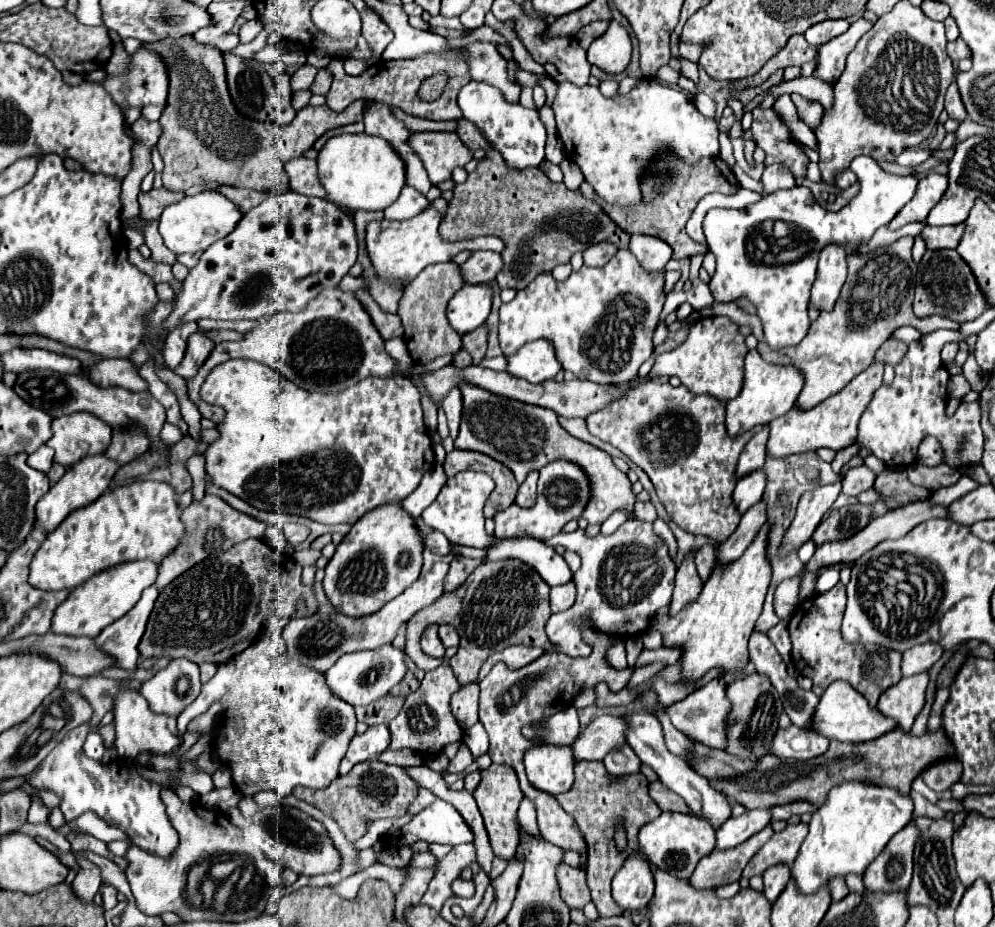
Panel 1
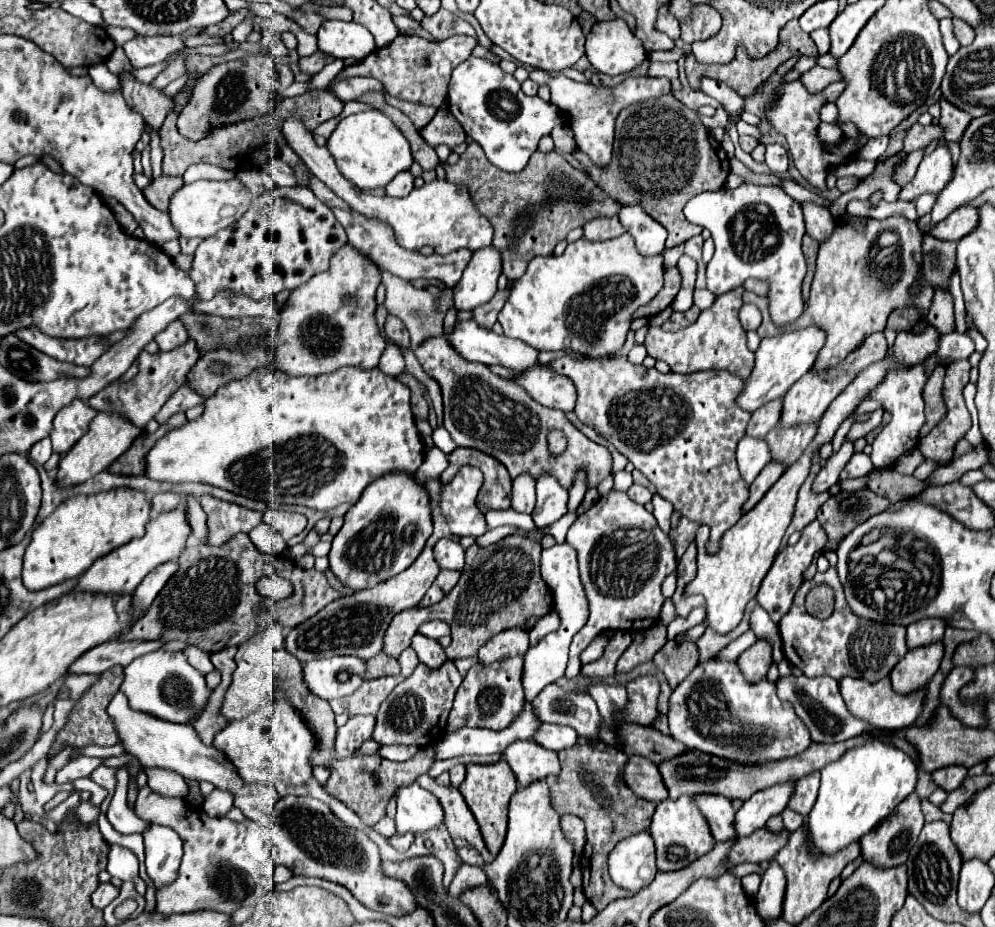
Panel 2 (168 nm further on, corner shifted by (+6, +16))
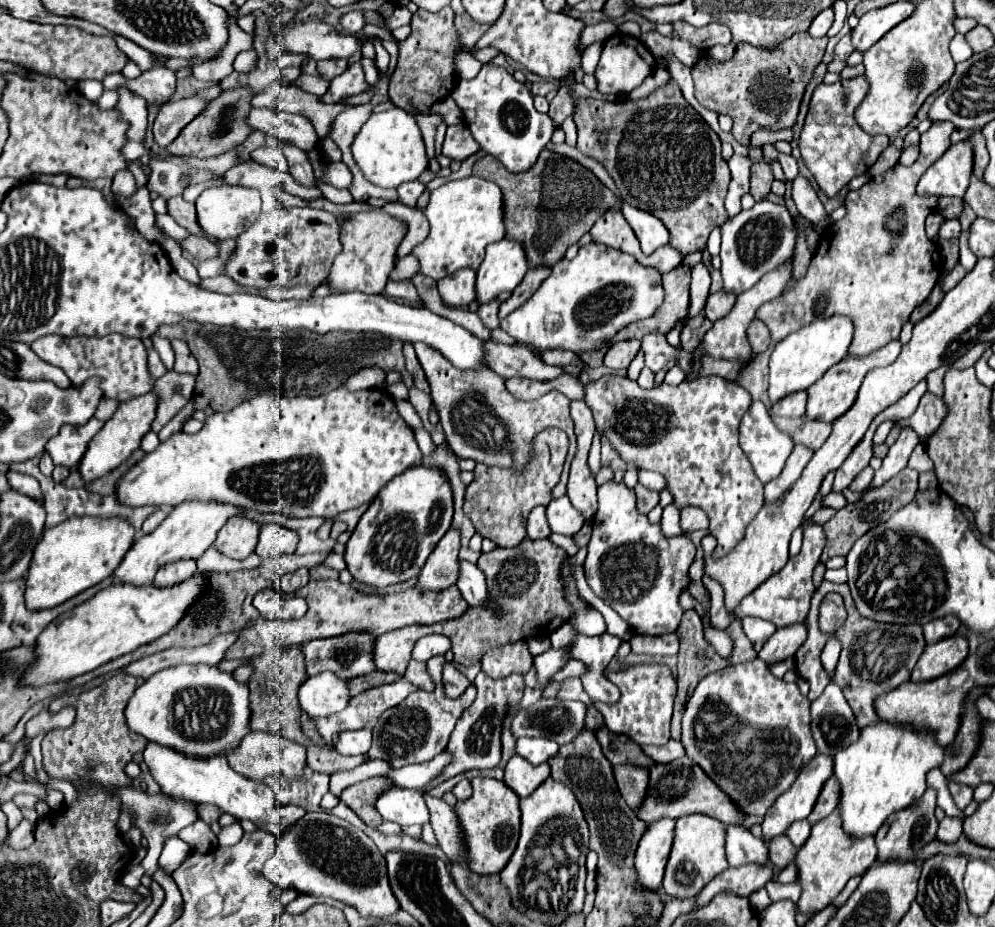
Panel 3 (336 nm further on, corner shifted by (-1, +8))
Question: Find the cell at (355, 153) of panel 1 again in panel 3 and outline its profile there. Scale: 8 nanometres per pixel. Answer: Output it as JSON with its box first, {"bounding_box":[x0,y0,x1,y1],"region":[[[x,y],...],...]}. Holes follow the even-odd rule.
{"bounding_box":[353,108,429,188],"region":[[[391,108],[387,112],[373,114],[365,122],[353,142],[353,158],[363,170],[365,178],[383,188],[397,188],[403,182],[417,180],[429,164],[417,120],[413,114],[401,108]]]}

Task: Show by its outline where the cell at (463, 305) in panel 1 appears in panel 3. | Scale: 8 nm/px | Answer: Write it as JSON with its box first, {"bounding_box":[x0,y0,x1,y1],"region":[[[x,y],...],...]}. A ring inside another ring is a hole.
{"bounding_box":[477,238,529,304],"region":[[[509,238],[489,244],[485,260],[477,270],[477,300],[487,304],[503,290],[513,292],[527,270],[529,264],[521,244]]]}

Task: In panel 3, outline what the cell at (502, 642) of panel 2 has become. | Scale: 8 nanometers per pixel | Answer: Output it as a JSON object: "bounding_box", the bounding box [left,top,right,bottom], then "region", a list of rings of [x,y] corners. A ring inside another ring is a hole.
{"bounding_box":[481,640,533,678],"region":[[[523,640],[489,650],[481,658],[481,670],[491,678],[505,678],[509,674],[525,674],[533,666],[533,656]]]}

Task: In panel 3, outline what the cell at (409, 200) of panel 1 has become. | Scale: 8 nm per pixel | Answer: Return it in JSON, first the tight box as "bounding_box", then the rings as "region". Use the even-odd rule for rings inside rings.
{"bounding_box":[397,180,425,206],"region":[[[413,180],[413,182],[407,182],[407,184],[401,184],[397,188],[399,192],[399,202],[407,204],[407,206],[415,206],[417,204],[417,198],[423,194],[425,186],[419,182],[419,180]]]}

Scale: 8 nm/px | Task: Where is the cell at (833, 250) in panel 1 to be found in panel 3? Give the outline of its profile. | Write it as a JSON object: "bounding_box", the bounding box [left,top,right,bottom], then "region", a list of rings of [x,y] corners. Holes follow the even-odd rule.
{"bounding_box":[791,174,825,222],"region":[[[801,174],[793,180],[791,196],[793,196],[793,202],[795,202],[797,210],[801,212],[801,216],[807,218],[809,222],[819,222],[825,216],[825,208],[823,208],[821,200],[817,198],[817,192],[809,184],[809,180],[803,178]]]}

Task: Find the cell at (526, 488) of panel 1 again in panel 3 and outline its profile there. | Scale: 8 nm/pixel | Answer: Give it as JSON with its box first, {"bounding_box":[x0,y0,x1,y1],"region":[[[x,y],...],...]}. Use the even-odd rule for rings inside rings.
{"bounding_box":[527,506,551,540],"region":[[[543,506],[533,508],[533,512],[529,514],[529,520],[527,520],[527,534],[529,534],[531,540],[543,540],[543,538],[547,538],[547,536],[551,534]]]}

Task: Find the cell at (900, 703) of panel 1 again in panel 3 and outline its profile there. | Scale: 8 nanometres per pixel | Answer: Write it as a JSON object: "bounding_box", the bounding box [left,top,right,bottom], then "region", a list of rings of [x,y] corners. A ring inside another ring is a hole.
{"bounding_box":[911,634,969,682],"region":[[[953,634],[947,636],[945,640],[939,640],[937,644],[929,644],[917,662],[911,680],[927,682],[939,678],[941,674],[953,672],[967,658],[967,654],[969,654],[969,642],[961,634]]]}

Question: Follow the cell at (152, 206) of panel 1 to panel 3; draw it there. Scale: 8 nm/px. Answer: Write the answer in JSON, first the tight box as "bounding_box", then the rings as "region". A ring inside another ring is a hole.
{"bounding_box":[167,196,205,236],"region":[[[175,196],[171,200],[167,200],[169,206],[169,214],[175,218],[175,222],[183,228],[187,228],[191,234],[195,236],[205,236],[201,232],[201,226],[197,224],[197,214],[195,214],[195,204],[185,202],[181,196]]]}

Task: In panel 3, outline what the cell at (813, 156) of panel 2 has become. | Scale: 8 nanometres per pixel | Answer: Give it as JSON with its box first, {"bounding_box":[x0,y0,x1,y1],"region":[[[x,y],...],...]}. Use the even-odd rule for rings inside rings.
{"bounding_box":[801,76,889,196],"region":[[[857,76],[851,80],[839,80],[831,86],[821,84],[813,94],[807,122],[801,132],[801,154],[819,188],[827,196],[835,196],[845,184],[851,182],[851,178],[867,172],[875,164],[879,154],[889,146],[887,136],[865,134],[853,116],[865,92],[869,92],[869,82],[865,80],[865,76]]]}

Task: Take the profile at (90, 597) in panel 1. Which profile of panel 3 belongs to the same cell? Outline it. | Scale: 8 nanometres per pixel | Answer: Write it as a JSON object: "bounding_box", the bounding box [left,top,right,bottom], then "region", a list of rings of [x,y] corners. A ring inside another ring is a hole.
{"bounding_box":[113,500,243,586],"region":[[[187,500],[181,502],[179,506],[175,506],[167,518],[159,524],[159,528],[147,536],[141,536],[133,548],[125,554],[123,562],[119,564],[119,568],[113,572],[113,576],[119,582],[125,584],[137,584],[137,586],[147,586],[153,582],[155,572],[173,560],[185,560],[185,558],[193,558],[197,560],[217,538],[217,532],[221,530],[221,526],[233,518],[239,516],[243,510],[231,504],[223,504],[223,502],[205,502],[205,500]]]}

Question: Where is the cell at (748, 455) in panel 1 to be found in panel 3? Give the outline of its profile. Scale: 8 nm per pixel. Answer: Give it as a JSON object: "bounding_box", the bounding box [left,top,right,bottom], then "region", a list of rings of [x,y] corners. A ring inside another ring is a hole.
{"bounding_box":[771,392,807,418],"region":[[[795,392],[793,396],[785,396],[785,400],[779,400],[773,404],[771,414],[775,416],[787,416],[787,418],[797,418],[805,414],[805,400],[807,392]]]}

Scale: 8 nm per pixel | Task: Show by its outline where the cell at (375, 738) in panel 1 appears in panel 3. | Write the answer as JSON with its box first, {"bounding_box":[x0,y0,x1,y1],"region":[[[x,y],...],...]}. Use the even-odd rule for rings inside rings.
{"bounding_box":[335,730,371,756],"region":[[[347,730],[339,734],[335,750],[345,756],[365,754],[369,750],[369,744],[371,744],[371,730]]]}

